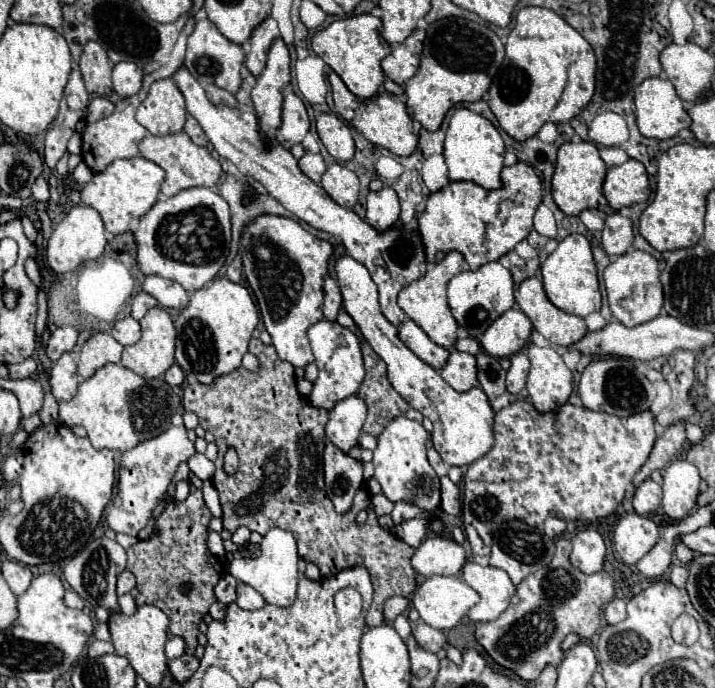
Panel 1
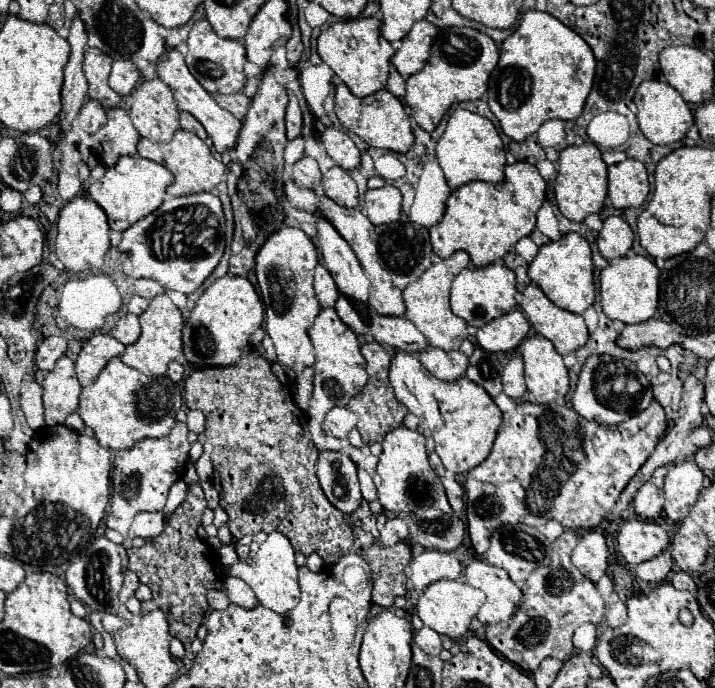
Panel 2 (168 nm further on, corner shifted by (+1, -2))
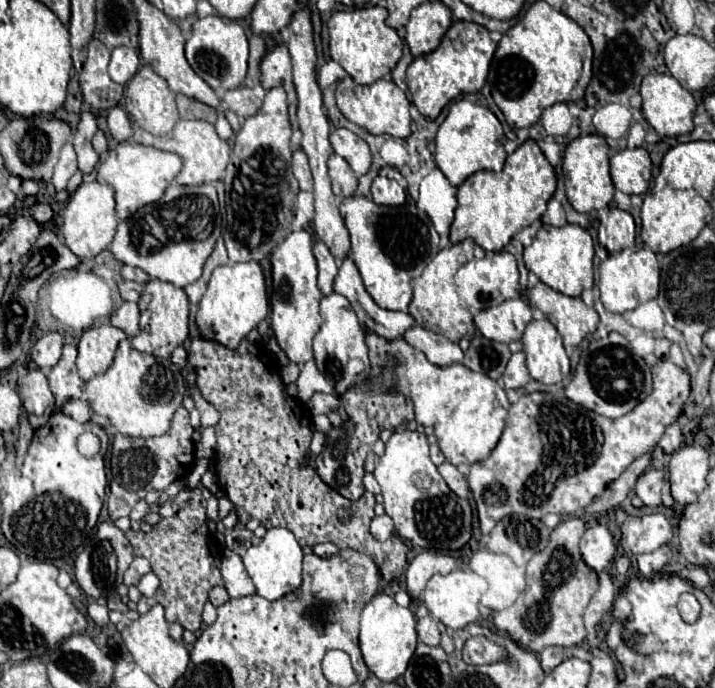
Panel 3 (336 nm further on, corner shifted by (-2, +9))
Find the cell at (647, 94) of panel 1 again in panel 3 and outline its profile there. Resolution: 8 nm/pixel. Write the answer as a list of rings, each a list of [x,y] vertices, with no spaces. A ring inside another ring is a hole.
[[[656,73],[656,75],[646,75],[640,85],[640,95],[642,95],[642,113],[644,119],[656,129],[658,135],[662,137],[676,137],[692,131],[692,119],[696,111],[696,101],[688,89],[684,89],[670,73]]]

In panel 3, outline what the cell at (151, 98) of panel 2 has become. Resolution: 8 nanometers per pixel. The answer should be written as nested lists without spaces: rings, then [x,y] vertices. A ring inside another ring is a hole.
[[[144,65],[136,71],[136,75],[126,85],[126,113],[140,129],[152,135],[168,135],[172,127],[178,123],[178,109],[174,101],[174,93],[170,91],[168,83],[150,67]]]

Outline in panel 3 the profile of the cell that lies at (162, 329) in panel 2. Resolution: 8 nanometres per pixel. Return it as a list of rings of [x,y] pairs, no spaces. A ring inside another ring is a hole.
[[[152,279],[152,281],[146,283],[146,289],[142,293],[142,299],[138,301],[138,307],[140,307],[140,333],[130,339],[130,345],[136,351],[150,353],[154,357],[170,357],[170,353],[178,345],[184,345],[184,341],[188,339],[188,297],[186,297],[184,289],[174,287],[172,283],[166,283],[166,281]]]

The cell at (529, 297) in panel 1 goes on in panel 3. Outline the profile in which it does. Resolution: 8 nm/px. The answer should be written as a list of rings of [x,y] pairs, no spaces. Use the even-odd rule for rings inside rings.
[[[540,281],[532,289],[526,289],[526,297],[530,307],[540,309],[552,321],[566,349],[582,343],[598,327],[598,313],[586,307],[580,297],[562,295]]]

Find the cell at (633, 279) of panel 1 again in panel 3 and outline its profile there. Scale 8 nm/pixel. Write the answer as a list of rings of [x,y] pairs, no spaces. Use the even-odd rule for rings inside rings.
[[[632,247],[622,249],[616,253],[610,253],[606,261],[598,267],[600,273],[600,299],[602,305],[612,313],[626,313],[636,309],[638,305],[656,299],[658,285],[660,285],[660,265],[656,259],[656,253],[648,247]]]

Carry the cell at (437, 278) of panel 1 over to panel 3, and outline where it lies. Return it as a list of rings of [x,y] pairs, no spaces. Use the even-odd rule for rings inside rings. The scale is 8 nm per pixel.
[[[464,239],[460,243],[454,243],[446,249],[442,249],[424,269],[424,273],[416,279],[412,279],[412,303],[410,303],[410,315],[416,319],[418,325],[422,325],[428,331],[440,333],[448,337],[450,341],[458,343],[462,337],[472,337],[476,333],[476,327],[472,323],[470,309],[460,301],[454,285],[456,271],[474,258],[474,248],[477,244],[472,239]]]

